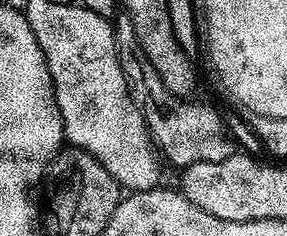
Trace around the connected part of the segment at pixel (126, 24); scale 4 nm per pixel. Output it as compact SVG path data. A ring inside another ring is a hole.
M126 16L117 18L114 19L113 25L121 72L125 72L129 92L137 108L143 114L158 153L166 161L168 158L173 165L179 166L178 168L186 168L202 162L225 160L231 154L236 153L237 146L231 143L231 138L227 135L226 128L223 127L222 116L207 106L193 106L192 101L180 100L171 95L157 76L153 66L149 64L145 52L141 50L137 35L133 32L133 24Z

